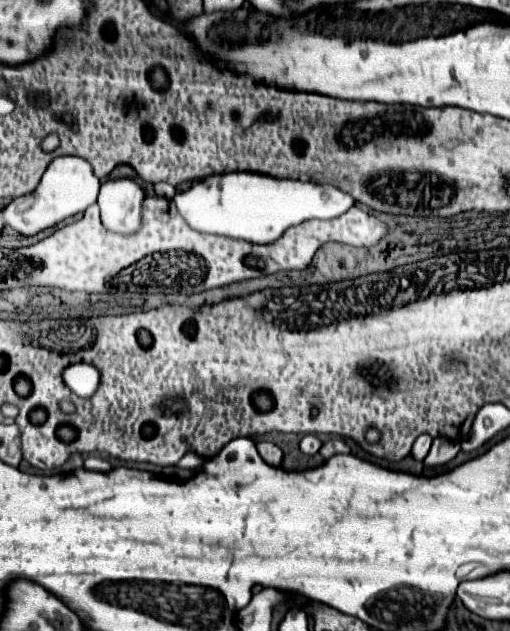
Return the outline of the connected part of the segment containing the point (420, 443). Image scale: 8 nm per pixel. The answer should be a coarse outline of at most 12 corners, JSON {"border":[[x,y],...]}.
{"border":[[421,434],[411,450],[415,460],[423,460],[431,448],[429,434]]}

